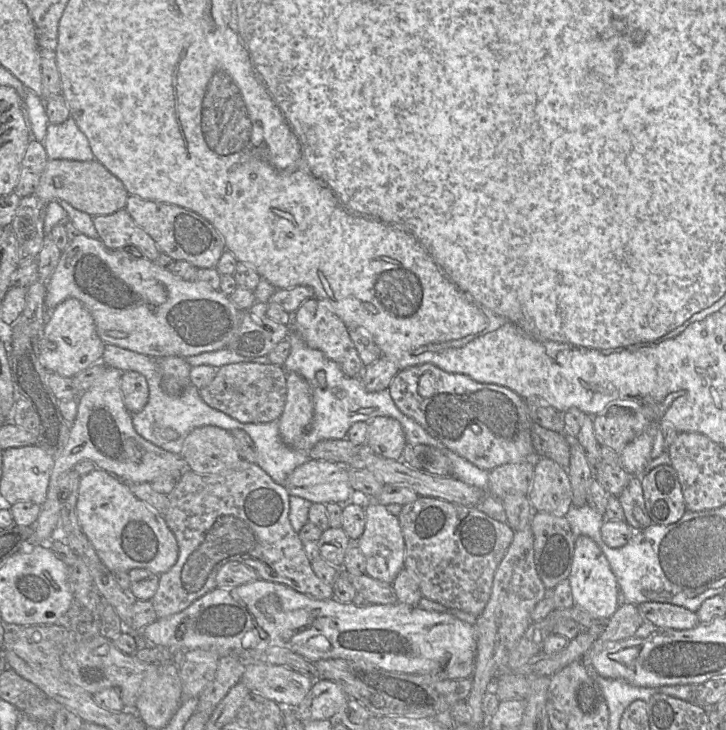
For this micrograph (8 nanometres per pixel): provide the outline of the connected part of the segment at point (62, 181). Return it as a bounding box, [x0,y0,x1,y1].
[33,159,129,217]

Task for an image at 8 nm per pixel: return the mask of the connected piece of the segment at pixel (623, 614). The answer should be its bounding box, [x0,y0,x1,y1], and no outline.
[599,602,644,641]

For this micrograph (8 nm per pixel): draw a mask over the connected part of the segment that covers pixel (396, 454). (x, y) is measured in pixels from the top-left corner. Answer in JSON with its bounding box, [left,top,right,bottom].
[366,416,405,460]

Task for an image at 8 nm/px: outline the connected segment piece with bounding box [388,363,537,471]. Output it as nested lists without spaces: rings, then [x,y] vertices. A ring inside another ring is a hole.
[[[423,363],[420,365],[414,365],[399,370],[399,372],[391,381],[388,389],[395,405],[403,414],[405,414],[406,416],[414,420],[416,423],[418,423],[430,436],[440,441],[446,448],[458,454],[459,456],[465,458],[478,468],[485,471],[490,471],[503,464],[520,463],[527,460],[533,460],[534,464],[534,461],[537,456],[531,439],[531,426],[533,422],[529,416],[525,400],[517,393],[515,393],[513,390],[498,384],[476,382],[471,377],[465,374],[446,372],[431,363]],[[424,373],[432,374],[436,380],[436,392],[430,397],[423,397],[418,392],[418,381]]]

